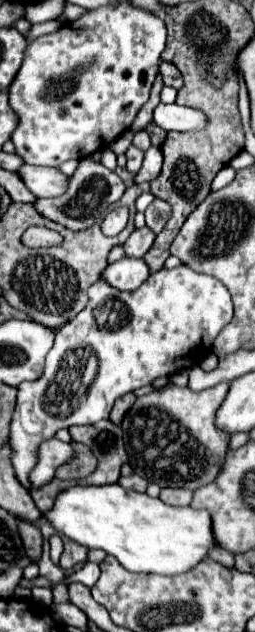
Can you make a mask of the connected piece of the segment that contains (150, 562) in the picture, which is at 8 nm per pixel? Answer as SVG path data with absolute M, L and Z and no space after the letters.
M119 484L73 486L57 496L53 510L45 516L61 534L87 548L105 550L131 572L179 576L193 570L217 546L207 510L169 506L159 498L125 490Z

